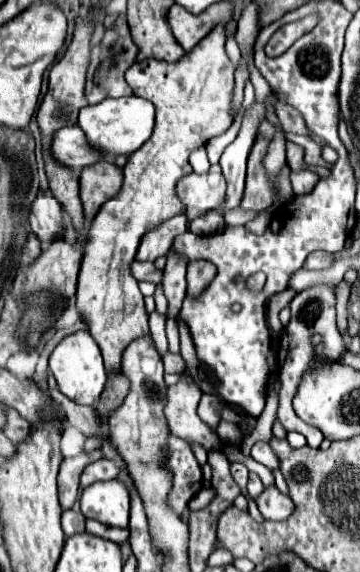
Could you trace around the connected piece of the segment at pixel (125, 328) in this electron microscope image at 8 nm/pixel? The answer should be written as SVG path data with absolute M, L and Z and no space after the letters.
M215 27L193 51L185 53L185 57L177 63L165 63L155 59L145 59L133 63L125 73L125 79L137 97L153 101L157 109L155 131L149 141L145 141L135 153L129 155L127 165L123 167L123 187L121 193L107 201L89 227L89 243L83 251L83 263L79 271L77 283L77 307L81 311L83 321L89 325L89 333L97 341L107 373L113 373L121 367L123 349L135 341L139 335L149 333L148 313L145 311L144 297L137 287L137 279L131 275L131 261L135 259L141 237L153 231L159 223L171 217L185 213L185 205L177 197L175 185L181 177L189 175L193 169L189 165L191 151L205 147L209 139L225 133L231 127L231 95L233 95L233 73L235 67L225 53L225 27Z

